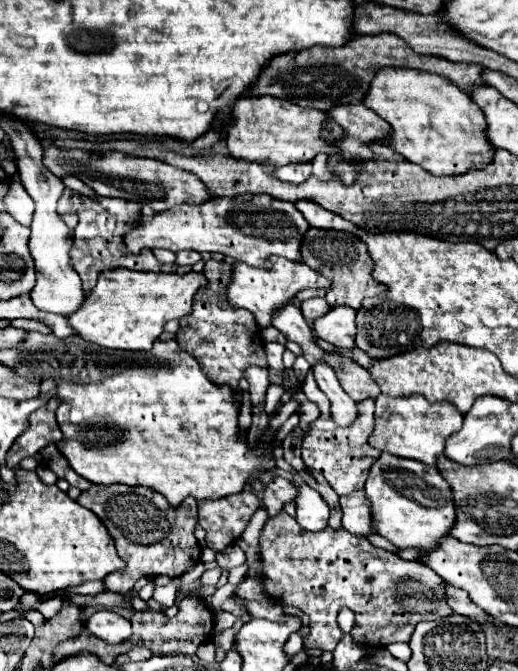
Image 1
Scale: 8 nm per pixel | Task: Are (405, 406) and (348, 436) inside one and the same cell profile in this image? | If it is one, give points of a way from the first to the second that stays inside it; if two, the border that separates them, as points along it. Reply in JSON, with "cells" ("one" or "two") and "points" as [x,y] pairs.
{"cells":"two","points":[[375,398],[375,425],[373,428],[373,433],[369,436],[368,443],[372,447],[375,447],[377,450],[380,450],[381,452]]}

